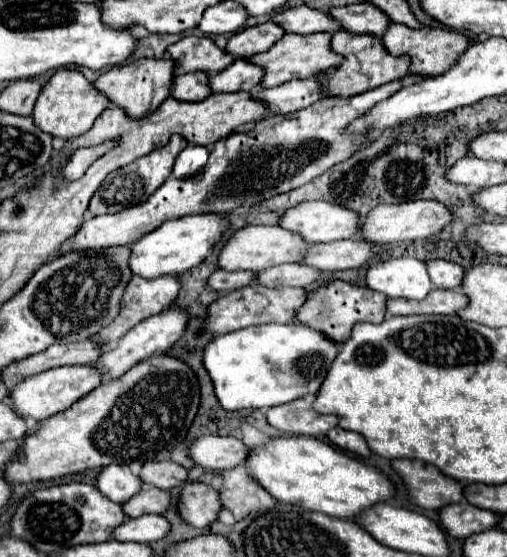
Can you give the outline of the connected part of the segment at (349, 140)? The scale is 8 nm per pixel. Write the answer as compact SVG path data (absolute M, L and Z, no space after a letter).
M407 74L405 78L389 82L387 86L379 86L375 90L367 90L349 98L325 98L315 102L315 106L291 114L271 114L255 122L251 130L245 128L241 132L233 132L229 138L223 138L213 146L207 166L199 174L195 174L195 178L175 180L171 176L147 202L131 206L119 214L95 216L83 222L77 234L67 240L67 246L59 252L59 256L65 256L69 252L127 246L137 242L145 234L157 230L167 220L189 214L217 214L219 202L241 202L243 208L299 188L317 178L319 174L325 174L335 164L345 162L367 142L375 140L373 134L349 132L353 120L365 116L371 106L379 104L381 100L387 100L397 90L421 82L423 78L425 76L419 74Z

